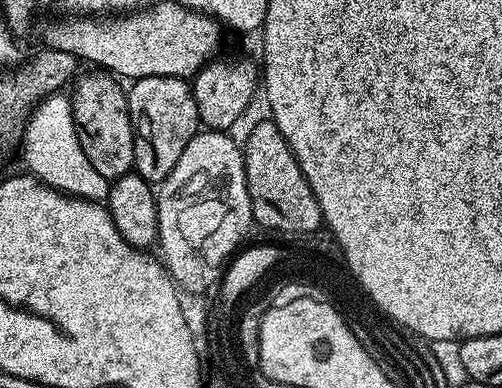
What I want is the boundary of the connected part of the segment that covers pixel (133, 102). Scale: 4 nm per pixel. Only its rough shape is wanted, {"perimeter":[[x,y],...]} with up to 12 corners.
{"perimeter":[[189,80],[126,94],[135,174],[159,185],[202,127]]}

